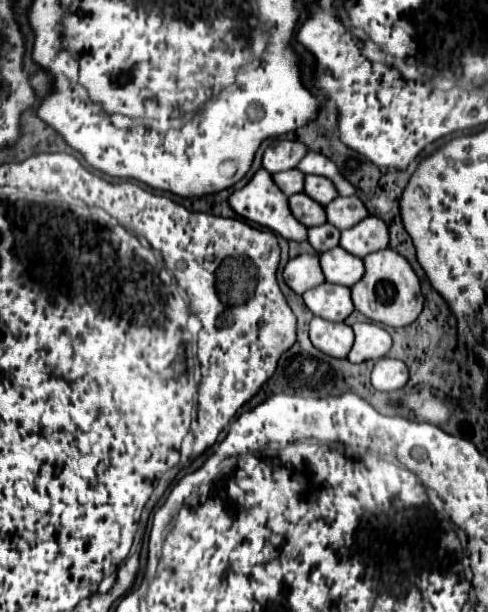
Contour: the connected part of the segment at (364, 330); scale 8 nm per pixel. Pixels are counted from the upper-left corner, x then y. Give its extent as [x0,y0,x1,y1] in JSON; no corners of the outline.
[347,322,391,362]

